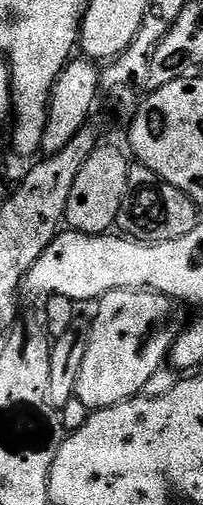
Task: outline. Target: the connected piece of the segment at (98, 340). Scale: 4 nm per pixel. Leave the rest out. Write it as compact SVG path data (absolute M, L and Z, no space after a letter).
M117 288L102 295L96 308L98 313L88 324L84 362L74 391L91 410L111 408L139 395L148 378L164 368L176 335L175 301L159 292Z

